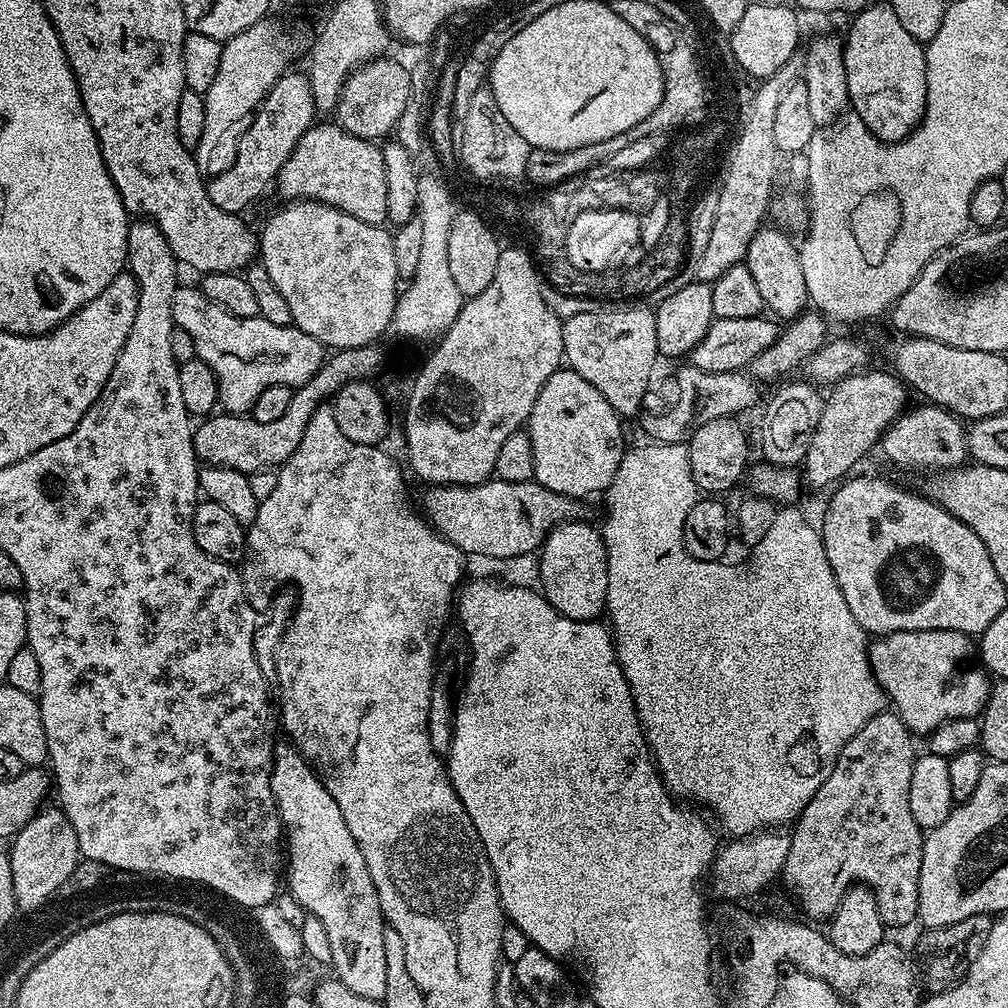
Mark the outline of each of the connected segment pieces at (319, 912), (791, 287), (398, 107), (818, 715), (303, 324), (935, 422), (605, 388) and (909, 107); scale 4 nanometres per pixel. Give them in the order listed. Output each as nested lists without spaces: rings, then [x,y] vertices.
[[[288,742],[276,745],[272,761],[272,793],[276,796],[280,823],[286,833],[287,891],[303,906],[305,913],[322,918],[322,926],[326,926],[326,934],[330,934],[335,979],[350,986],[350,990],[362,998],[383,1001],[386,994],[384,915],[378,902],[378,890],[374,890],[374,878],[370,878],[370,870],[366,868],[366,858],[362,856],[358,842],[354,842],[354,834],[350,834],[350,826],[346,826],[346,818],[342,816],[338,802],[330,798],[330,790],[326,790],[323,780],[303,754]]]
[[[762,226],[750,238],[746,263],[750,270],[754,283],[762,293],[762,302],[765,309],[777,321],[791,322],[798,316],[805,315],[810,301],[806,290],[806,277],[802,275],[802,262],[800,261],[800,249],[794,243],[787,231],[778,226]]]
[[[388,59],[372,60],[356,69],[345,82],[336,104],[335,123],[363,140],[383,141],[395,129],[402,110],[406,110],[406,98],[410,98],[409,69]]]
[[[644,442],[641,448],[629,447],[618,466],[618,474],[614,474],[614,482],[608,487],[606,499],[608,499],[608,517],[605,518],[604,524],[602,523],[602,535],[604,537],[604,545],[606,546],[606,558],[608,559],[608,589],[606,590],[606,598],[604,599],[606,617],[608,616],[609,620],[607,620],[607,623],[610,625],[612,638],[616,642],[616,657],[622,666],[626,682],[630,686],[630,694],[634,698],[634,706],[636,707],[636,713],[644,731],[644,737],[648,739],[648,750],[652,754],[652,759],[656,762],[656,769],[659,770],[665,786],[672,793],[673,797],[679,798],[681,801],[691,801],[688,799],[693,796],[697,800],[697,802],[695,801],[697,805],[708,804],[709,810],[720,819],[721,825],[719,824],[719,827],[721,829],[724,827],[729,832],[729,837],[732,838],[747,838],[754,832],[762,832],[775,829],[777,826],[784,826],[787,820],[789,822],[795,821],[799,817],[800,811],[806,806],[806,802],[810,802],[810,798],[814,798],[818,786],[822,786],[822,782],[826,782],[826,778],[830,778],[830,774],[834,770],[834,762],[838,758],[838,754],[842,754],[842,746],[846,746],[846,742],[850,742],[850,738],[854,738],[854,734],[858,734],[858,730],[862,730],[862,726],[866,726],[866,722],[870,722],[870,718],[874,718],[879,712],[885,711],[886,708],[886,693],[880,689],[880,683],[874,678],[872,667],[868,660],[869,633],[865,632],[862,625],[858,622],[858,618],[854,618],[854,614],[850,614],[850,606],[846,606],[846,598],[842,598],[842,590],[838,586],[838,578],[834,578],[834,570],[830,570],[830,558],[826,558],[826,546],[824,545],[823,538],[820,537],[819,527],[815,523],[812,525],[796,509],[796,506],[784,506],[777,511],[774,522],[770,526],[770,531],[766,534],[766,538],[762,538],[762,542],[758,542],[751,549],[752,561],[749,564],[724,564],[725,562],[721,562],[720,560],[699,560],[698,558],[694,558],[684,549],[684,515],[696,505],[698,499],[698,489],[694,478],[690,474],[687,444]]]
[[[297,201],[284,207],[288,208],[274,213],[265,222],[264,233],[261,231],[258,236],[258,252],[266,274],[270,274],[290,306],[293,325],[321,342],[379,341],[379,336],[391,329],[398,299],[396,284],[401,283],[398,266],[394,266],[392,232],[379,224],[362,222],[329,204]]]
[[[931,402],[921,405],[921,408],[909,407],[901,412],[899,418],[885,430],[882,437],[885,458],[904,468],[928,468],[924,470],[943,470],[963,465],[968,456],[965,425],[946,408]]]
[[[597,306],[590,313],[575,314],[564,320],[564,329],[562,330],[562,342],[564,343],[564,360],[567,367],[576,372],[582,378],[586,378],[586,382],[590,382],[590,386],[594,386],[598,390],[598,394],[602,394],[602,398],[606,398],[606,402],[610,402],[610,406],[616,411],[620,417],[628,418],[628,416],[636,416],[640,412],[640,403],[644,400],[644,395],[648,392],[648,379],[652,376],[652,371],[656,368],[656,360],[658,361],[658,330],[656,329],[656,313],[651,307],[649,308],[604,308]]]
[[[869,3],[851,17],[848,37],[842,40],[851,111],[866,122],[879,140],[897,144],[920,125],[926,106],[925,45],[910,38],[898,22],[891,3]]]

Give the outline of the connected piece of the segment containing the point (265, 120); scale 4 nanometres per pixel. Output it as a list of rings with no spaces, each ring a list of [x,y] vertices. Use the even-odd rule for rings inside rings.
[[[289,70],[284,73],[282,78],[278,78],[278,82],[274,82],[274,86],[266,94],[264,101],[247,121],[246,127],[243,129],[245,132],[239,133],[241,136],[240,141],[236,144],[236,161],[232,165],[229,163],[222,174],[211,177],[207,181],[210,202],[214,202],[214,206],[218,206],[227,212],[243,213],[243,208],[250,207],[267,190],[268,183],[271,180],[273,183],[279,177],[286,158],[290,158],[290,154],[302,138],[302,134],[306,134],[306,130],[311,128],[317,119],[314,90],[310,86],[307,75],[303,71],[301,73],[296,71]]]

